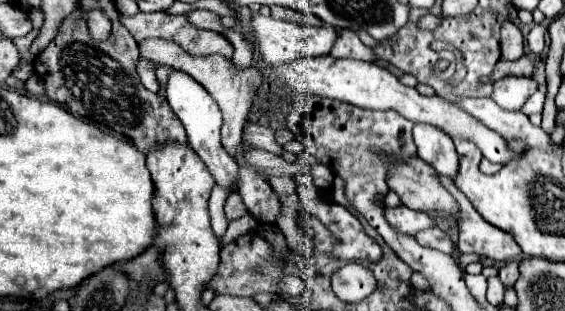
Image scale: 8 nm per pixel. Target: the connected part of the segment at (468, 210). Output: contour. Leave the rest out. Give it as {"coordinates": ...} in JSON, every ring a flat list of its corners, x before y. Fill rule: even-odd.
{"coordinates":[[440,175,440,183,444,183,444,189,454,195,458,203,458,251,460,253,480,253,486,255,492,261,512,261,522,255,521,248,512,239,512,235,500,231,498,227,492,227,468,201,468,197,452,183,452,179]]}

